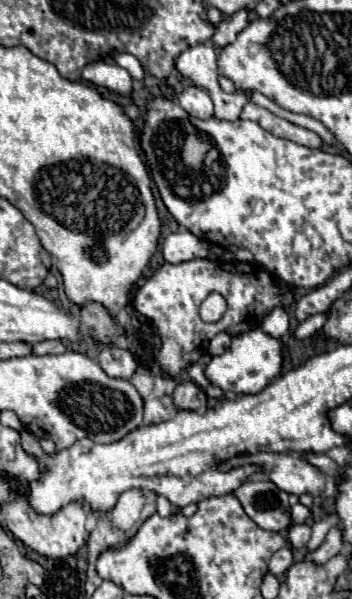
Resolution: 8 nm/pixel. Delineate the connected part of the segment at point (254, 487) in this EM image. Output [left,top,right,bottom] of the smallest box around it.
[233,475,293,531]

